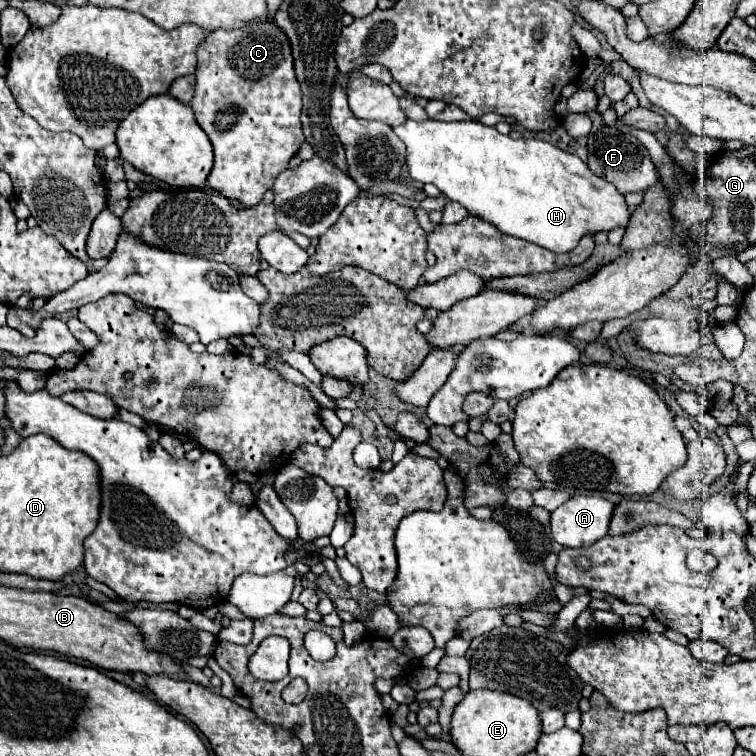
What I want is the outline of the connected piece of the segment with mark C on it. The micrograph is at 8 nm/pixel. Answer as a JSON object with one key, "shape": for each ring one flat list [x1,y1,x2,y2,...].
{"shape":[[274,21,252,23,246,29,216,29,198,49,196,95,192,107,200,127,214,147,210,189,226,199,252,207,272,189,280,171,304,143,300,127,302,93,294,75,288,37]]}

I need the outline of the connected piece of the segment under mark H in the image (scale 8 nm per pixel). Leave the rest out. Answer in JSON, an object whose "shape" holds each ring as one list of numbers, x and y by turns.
{"shape":[[408,119,406,123,394,127,394,131,408,149,406,165,414,181,436,185,442,195,462,203,470,215,496,225,506,235,532,241,554,253,568,253,584,235,596,235,600,231,610,233,616,227,626,227,630,221,624,195,620,195,612,183,594,175,578,155,562,151,542,139,512,139,498,133,496,127,476,121,444,123,428,119,424,123,416,123]]}

